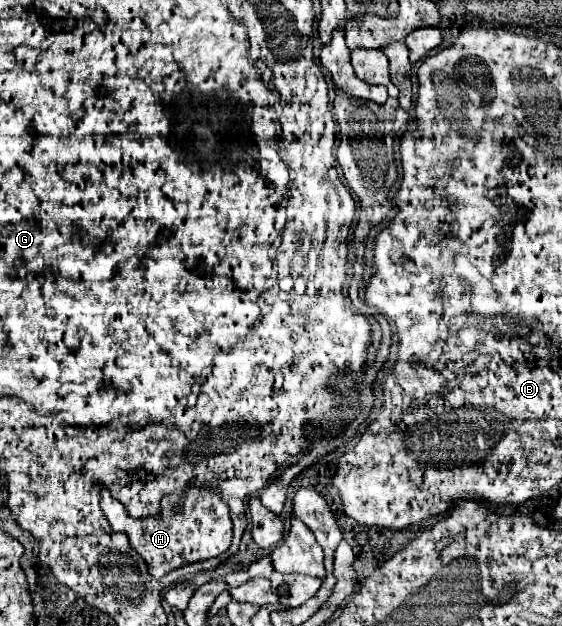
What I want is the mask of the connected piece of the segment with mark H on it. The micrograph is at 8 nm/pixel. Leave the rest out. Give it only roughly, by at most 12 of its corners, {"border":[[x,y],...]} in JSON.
{"border":[[102,488],[112,530],[128,534],[154,578],[216,558],[232,542],[220,490],[162,500],[130,518]]}

